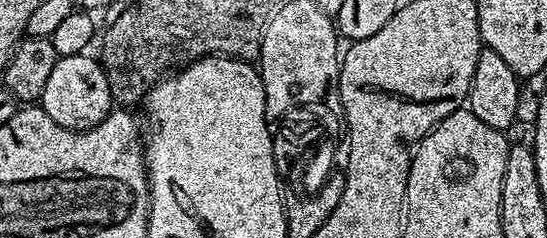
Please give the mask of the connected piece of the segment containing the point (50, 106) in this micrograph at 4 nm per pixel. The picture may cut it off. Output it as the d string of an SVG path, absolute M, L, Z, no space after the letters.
M91 53L82 55L60 55L49 73L49 82L45 84L45 93L41 106L57 125L70 131L88 131L96 127L113 109L113 100L109 81L103 72L102 62Z

